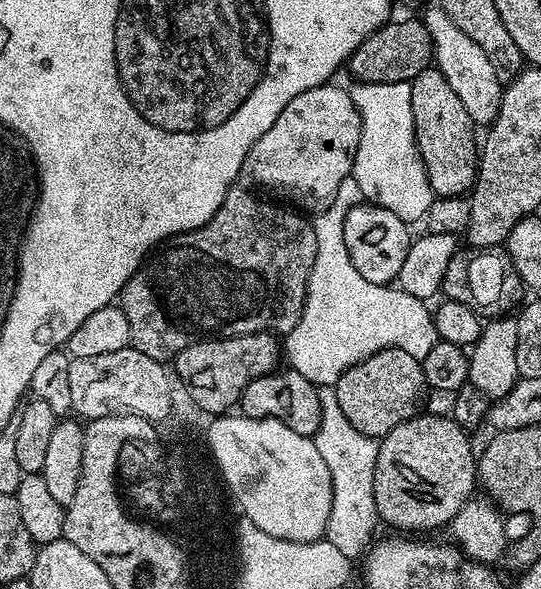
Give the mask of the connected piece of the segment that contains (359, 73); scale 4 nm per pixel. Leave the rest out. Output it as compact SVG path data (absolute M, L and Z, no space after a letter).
M424 19L395 20L375 30L351 53L347 61L347 69L349 68L350 74L354 76L352 78L354 81L362 84L404 80L412 82L424 68L434 63L433 39Z

